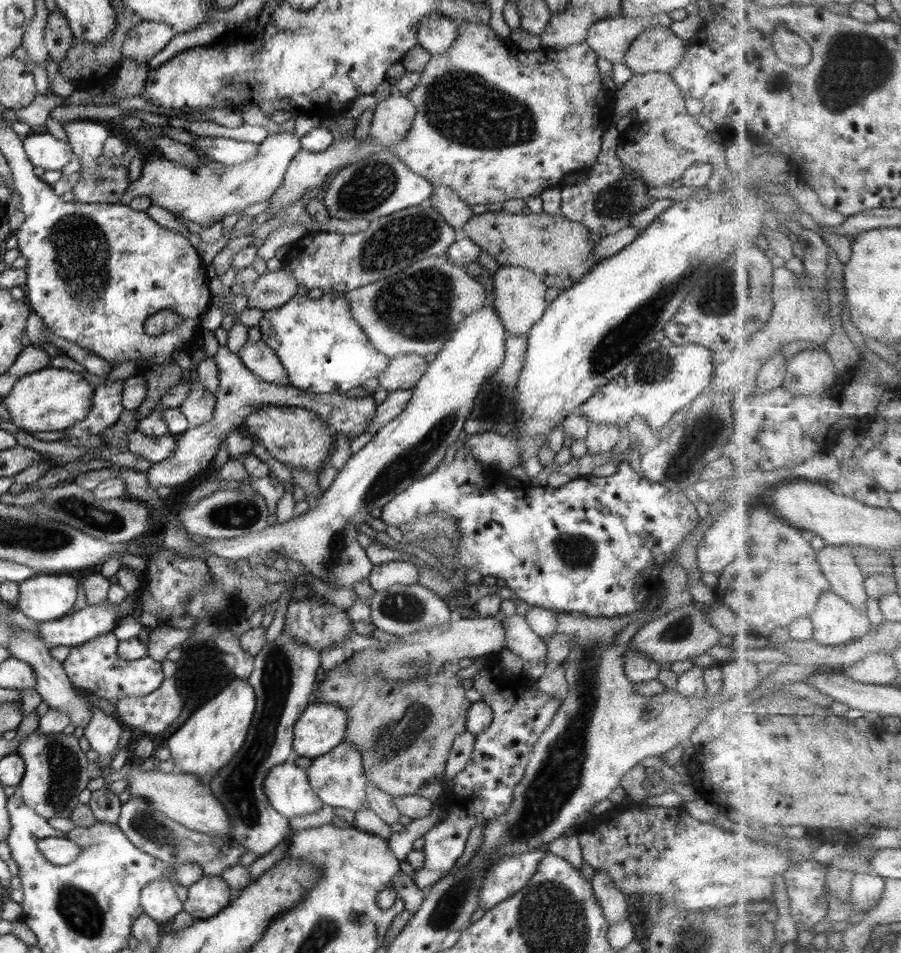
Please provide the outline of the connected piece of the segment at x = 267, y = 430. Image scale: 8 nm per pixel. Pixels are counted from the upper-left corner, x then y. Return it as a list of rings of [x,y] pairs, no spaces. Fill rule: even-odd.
[[[266,405],[258,411],[248,414],[242,427],[254,442],[261,443],[277,461],[288,467],[318,471],[326,466],[324,459],[332,447],[333,438],[327,431],[328,424],[320,420],[319,416],[302,407],[284,405]]]

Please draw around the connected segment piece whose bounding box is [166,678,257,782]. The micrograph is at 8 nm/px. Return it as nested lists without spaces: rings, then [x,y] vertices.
[[[240,678],[232,680],[168,738],[166,746],[170,749],[172,760],[180,765],[182,773],[196,775],[202,782],[207,782],[226,767],[244,744],[256,706],[256,694],[249,682]]]

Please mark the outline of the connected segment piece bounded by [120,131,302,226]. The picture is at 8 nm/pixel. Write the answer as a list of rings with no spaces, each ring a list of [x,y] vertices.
[[[294,131],[270,134],[259,144],[254,157],[237,165],[224,165],[224,170],[218,173],[201,158],[196,160],[198,168],[194,170],[192,164],[169,160],[162,152],[154,153],[144,158],[140,177],[131,182],[120,203],[130,206],[134,198],[145,196],[153,206],[160,206],[192,223],[216,224],[226,216],[242,215],[249,206],[270,200],[282,187],[288,165],[301,149],[301,140]]]

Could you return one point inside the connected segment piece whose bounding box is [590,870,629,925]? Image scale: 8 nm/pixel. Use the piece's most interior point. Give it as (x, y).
(612, 901)

